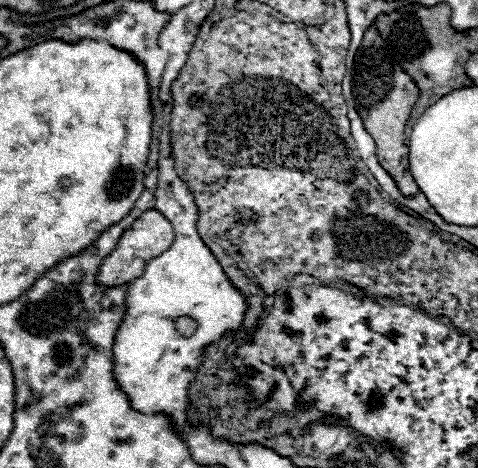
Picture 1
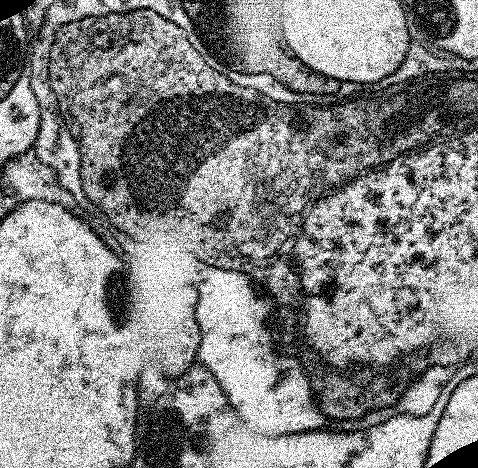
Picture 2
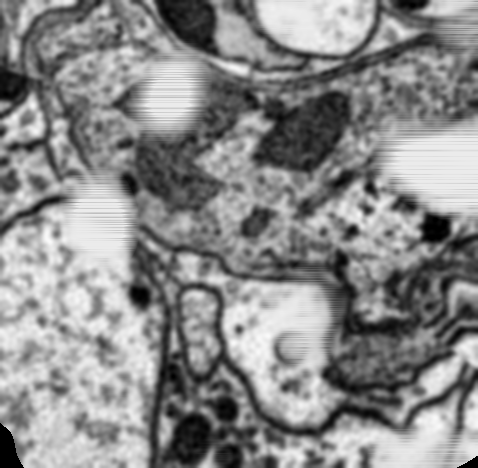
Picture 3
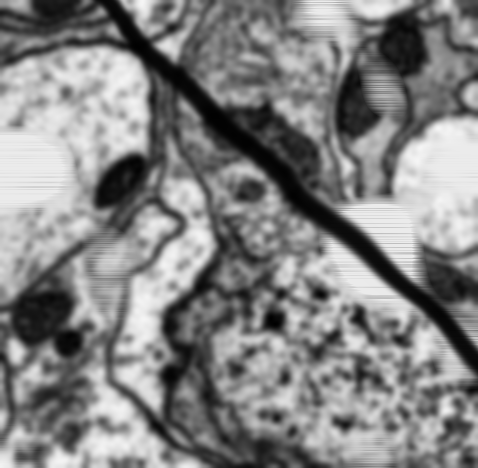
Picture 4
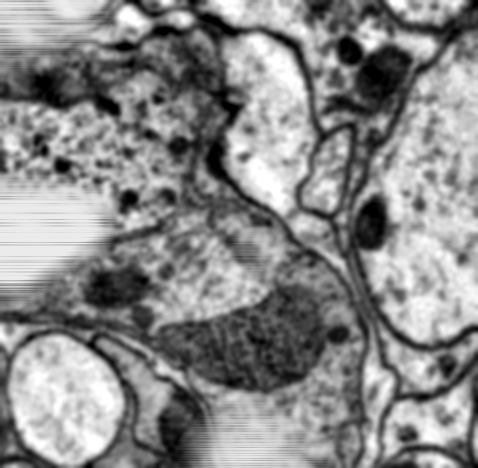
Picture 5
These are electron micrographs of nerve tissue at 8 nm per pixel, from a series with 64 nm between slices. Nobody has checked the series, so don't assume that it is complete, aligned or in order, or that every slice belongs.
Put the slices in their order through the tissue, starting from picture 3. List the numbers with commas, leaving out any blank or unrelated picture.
3, 1, 5, 2, 4

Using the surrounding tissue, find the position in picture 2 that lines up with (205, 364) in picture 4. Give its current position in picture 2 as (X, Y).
(311, 363)

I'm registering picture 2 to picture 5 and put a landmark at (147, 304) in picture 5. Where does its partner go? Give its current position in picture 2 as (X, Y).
(300, 136)

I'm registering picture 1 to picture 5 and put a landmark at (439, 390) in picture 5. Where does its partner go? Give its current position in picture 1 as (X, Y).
(124, 8)

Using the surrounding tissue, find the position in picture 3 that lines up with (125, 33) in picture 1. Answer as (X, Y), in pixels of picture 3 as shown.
(30, 198)

